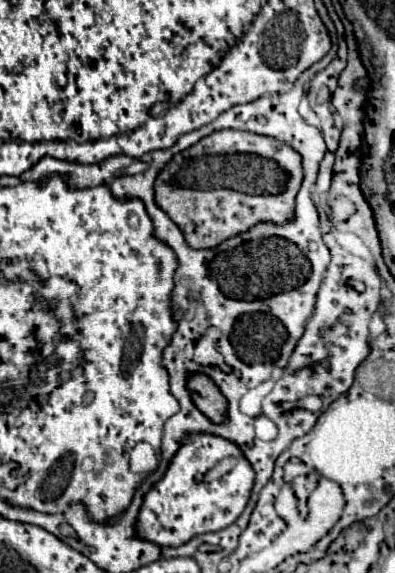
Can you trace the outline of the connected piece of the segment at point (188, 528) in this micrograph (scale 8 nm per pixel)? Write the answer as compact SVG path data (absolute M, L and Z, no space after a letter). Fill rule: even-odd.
M191 433L181 441L179 451L173 455L161 481L143 495L135 535L159 547L179 547L195 535L225 529L243 513L253 479L255 471L251 463L239 453L239 447L233 441L211 433ZM223 461L225 471L221 467L221 475L209 475L209 471L217 463L223 465Z

